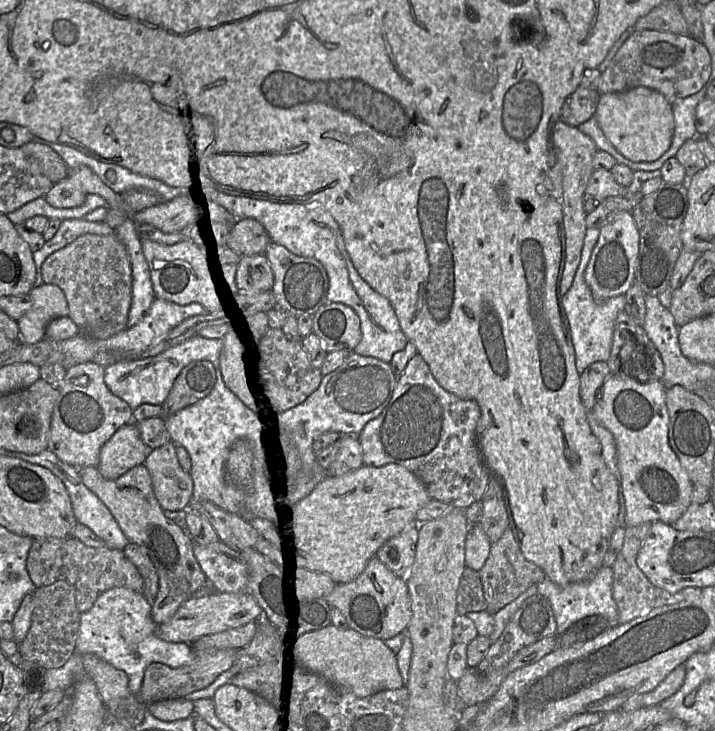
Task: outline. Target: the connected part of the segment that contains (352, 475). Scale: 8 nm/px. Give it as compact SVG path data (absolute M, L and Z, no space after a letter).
M389 463L380 467L367 466L363 464L356 470L350 471L340 476L328 475L322 481L320 481L314 487L305 501L282 522L282 535L287 541L287 544L290 546L296 561L300 561L303 564L312 567L313 569L319 570L329 575L336 584L346 584L355 580L364 571L369 560L376 556L378 549L385 542L387 542L390 538L398 535L409 524L416 522L416 513L422 507L424 507L430 501L430 499L431 498L428 495L428 492L423 483L405 467L395 463Z

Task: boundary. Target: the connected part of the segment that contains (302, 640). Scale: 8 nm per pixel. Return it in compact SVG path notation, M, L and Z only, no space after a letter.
M333 624L315 634L293 639L293 649L314 671L342 693L351 693L358 698L372 696L384 690L397 690L404 686L398 669L396 654L380 639L365 637L354 629L339 629Z

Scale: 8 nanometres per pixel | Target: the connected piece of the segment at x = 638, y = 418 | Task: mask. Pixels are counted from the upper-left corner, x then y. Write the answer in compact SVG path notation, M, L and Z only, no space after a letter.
M610 373L592 411L615 440L626 508L624 526L655 521L671 525L692 503L692 483L668 443L666 388L661 381L640 383L630 376Z

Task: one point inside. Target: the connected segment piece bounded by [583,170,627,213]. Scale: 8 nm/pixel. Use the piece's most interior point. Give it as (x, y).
(601, 185)

